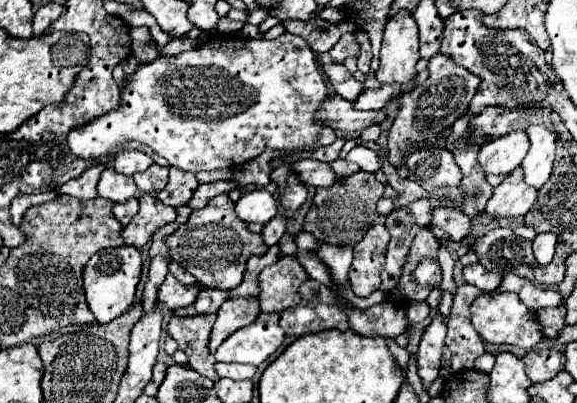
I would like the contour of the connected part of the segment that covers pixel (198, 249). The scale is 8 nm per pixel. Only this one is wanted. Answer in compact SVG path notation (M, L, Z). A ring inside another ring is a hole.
M218 194L200 210L192 210L188 222L180 224L180 228L166 236L166 246L174 262L178 262L184 270L188 270L202 286L232 290L242 282L246 260L254 254L264 254L268 246L260 234L248 230L248 226L236 216L234 202L228 194Z

